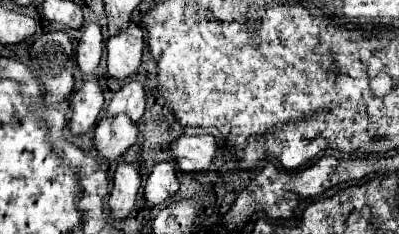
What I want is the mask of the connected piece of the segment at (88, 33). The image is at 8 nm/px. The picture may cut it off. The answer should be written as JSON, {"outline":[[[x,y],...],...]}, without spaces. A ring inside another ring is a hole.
{"outline":[[[97,23],[85,27],[77,45],[77,65],[83,75],[93,75],[103,55],[103,35]]]}

